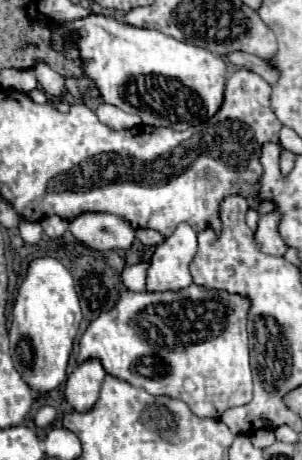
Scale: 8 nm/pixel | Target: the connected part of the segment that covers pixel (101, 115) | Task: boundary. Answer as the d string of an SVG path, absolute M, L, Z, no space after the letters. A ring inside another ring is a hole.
M101 104L97 108L97 118L113 130L125 130L125 128L133 128L133 126L141 124L139 116L127 114L127 112L123 112L123 110L119 110L117 106L111 106L111 104Z

